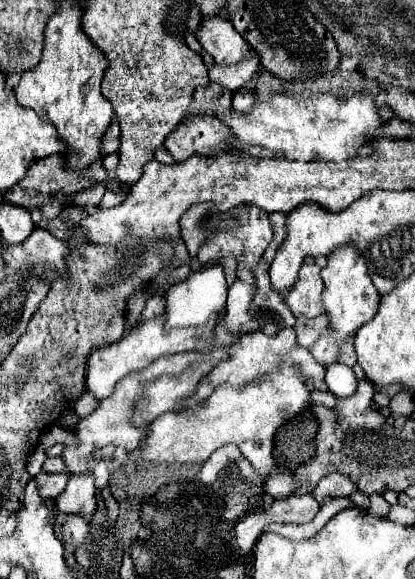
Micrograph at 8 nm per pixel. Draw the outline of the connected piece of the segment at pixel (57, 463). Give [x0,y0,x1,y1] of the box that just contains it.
[42,457,68,473]

